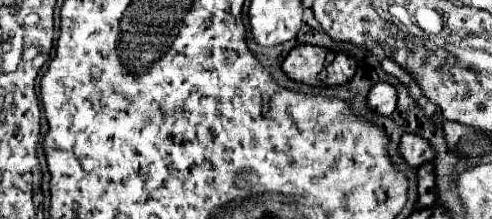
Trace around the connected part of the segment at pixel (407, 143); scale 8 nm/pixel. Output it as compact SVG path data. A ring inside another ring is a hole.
M403 134L401 138L401 156L415 168L435 158L435 148L419 134Z

